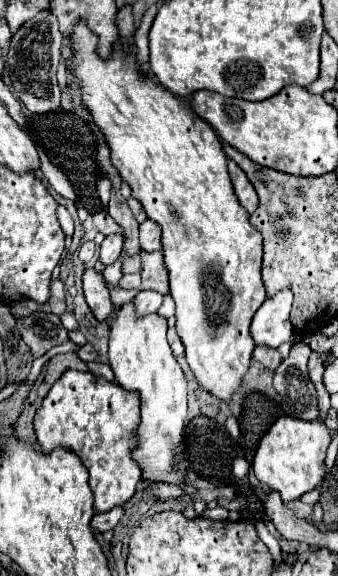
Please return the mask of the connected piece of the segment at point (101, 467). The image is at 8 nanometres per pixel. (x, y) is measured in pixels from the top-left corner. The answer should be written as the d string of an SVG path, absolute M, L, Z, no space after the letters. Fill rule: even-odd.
M74 370L64 372L64 376L52 384L34 416L38 444L44 452L54 450L56 446L66 446L80 456L90 472L90 488L94 492L94 508L98 512L106 512L124 504L136 492L136 484L140 482L142 472L130 458L130 448L134 444L130 432L134 432L138 422L138 392L130 392L102 376Z

